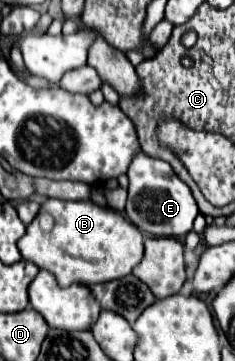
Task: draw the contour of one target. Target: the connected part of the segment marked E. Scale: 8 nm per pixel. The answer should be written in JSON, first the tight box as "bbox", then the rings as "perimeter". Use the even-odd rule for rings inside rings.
{"bbox":[125,153,199,239],"perimeter":[[[139,153],[131,161],[127,177],[129,177],[129,197],[125,205],[125,215],[135,227],[157,237],[175,237],[175,239],[183,239],[193,229],[193,219],[199,215],[199,207],[193,199],[191,189],[175,175],[169,163]]]}

